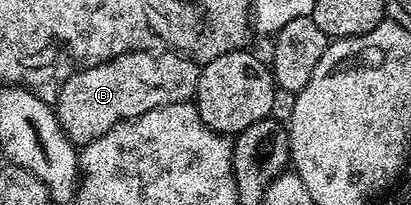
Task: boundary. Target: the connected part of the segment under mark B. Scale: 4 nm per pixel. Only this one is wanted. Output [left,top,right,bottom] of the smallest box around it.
[54,51,200,145]

